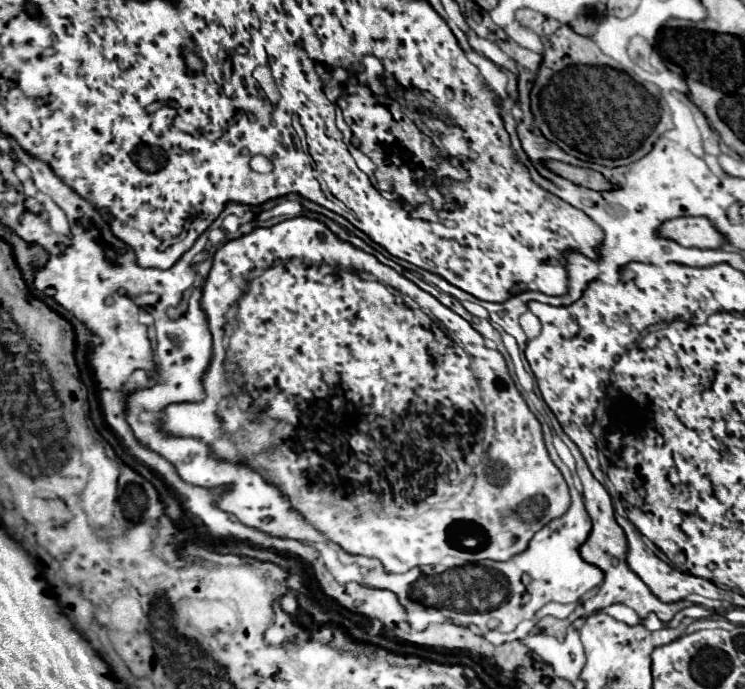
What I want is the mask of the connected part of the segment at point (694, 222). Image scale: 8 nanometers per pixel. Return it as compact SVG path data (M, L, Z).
M677 217L659 225L659 237L671 239L683 247L701 247L701 249L717 249L723 247L723 235L713 227L713 223L705 217Z

